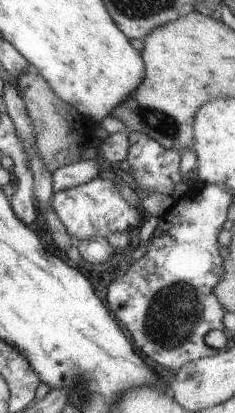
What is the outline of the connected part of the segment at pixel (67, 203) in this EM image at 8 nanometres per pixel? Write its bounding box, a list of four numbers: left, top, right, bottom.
[51,178,142,244]

